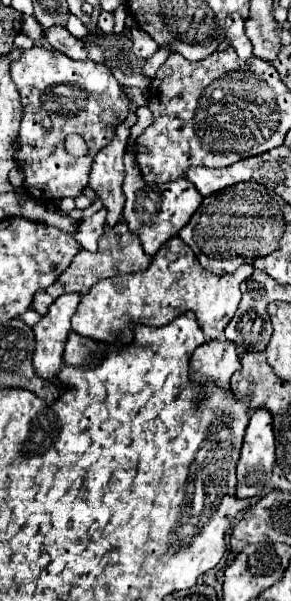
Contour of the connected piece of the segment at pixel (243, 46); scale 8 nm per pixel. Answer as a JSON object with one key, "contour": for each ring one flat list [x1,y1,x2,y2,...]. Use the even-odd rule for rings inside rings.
{"contour":[[230,16,227,17,225,21,226,39,229,40,229,46,237,52,237,56,247,60,253,56,253,46,251,46,251,40,247,38,243,22,237,20,238,18,238,16,232,19]]}

